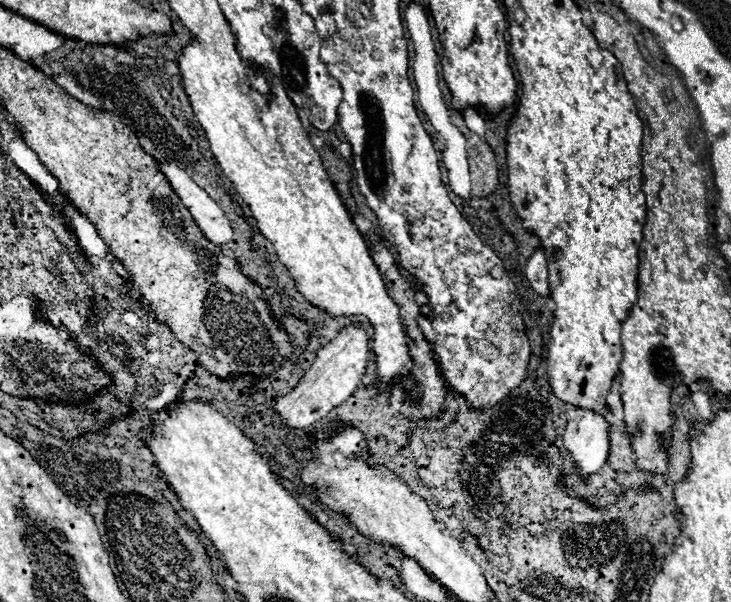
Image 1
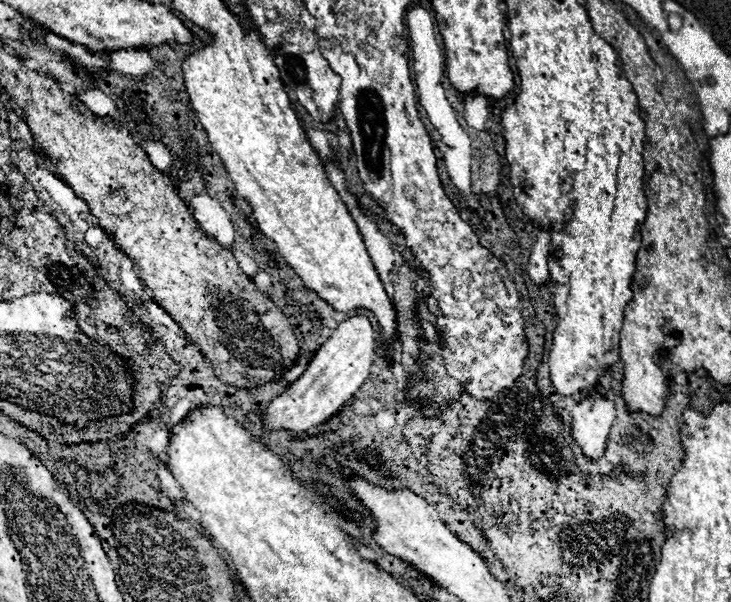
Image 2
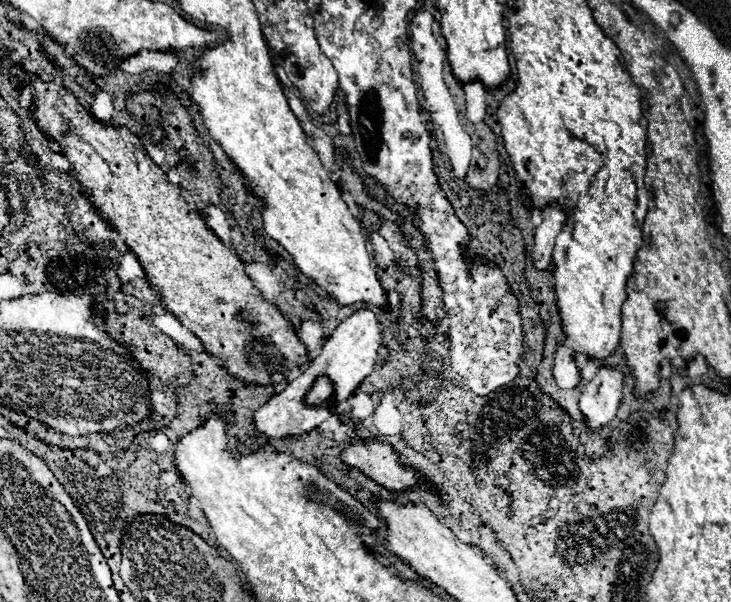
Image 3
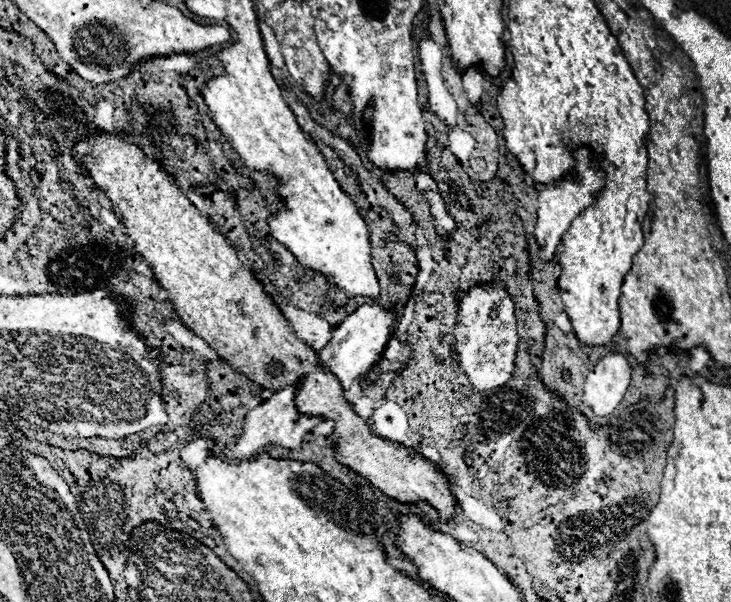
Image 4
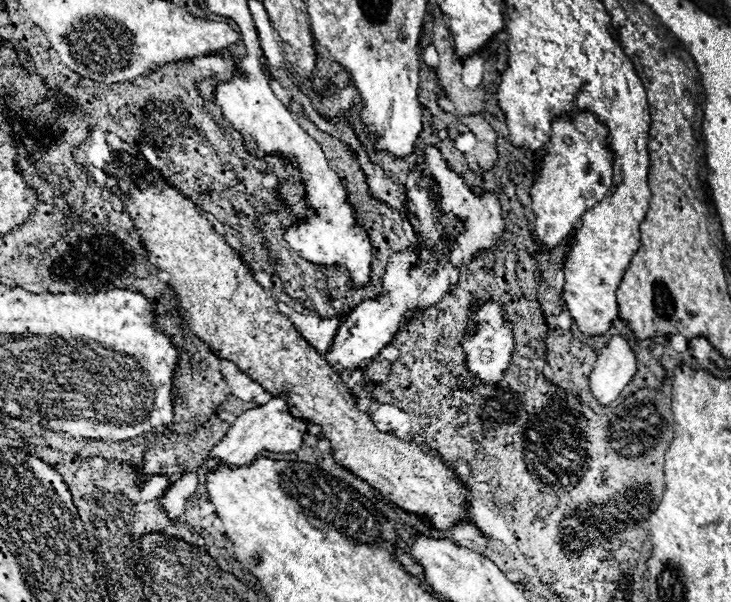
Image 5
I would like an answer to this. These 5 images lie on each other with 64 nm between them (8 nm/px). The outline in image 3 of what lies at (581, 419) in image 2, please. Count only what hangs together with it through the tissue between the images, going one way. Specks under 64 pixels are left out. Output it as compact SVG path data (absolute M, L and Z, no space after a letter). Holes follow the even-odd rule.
M612 366L598 368L596 376L586 384L578 410L586 418L588 430L602 430L616 418L616 410L622 400L622 384L624 374Z

